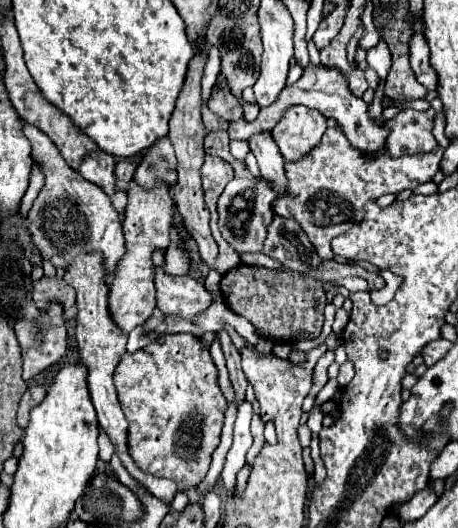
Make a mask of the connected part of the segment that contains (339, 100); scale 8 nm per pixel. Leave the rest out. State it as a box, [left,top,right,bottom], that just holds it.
[228,65,388,153]

